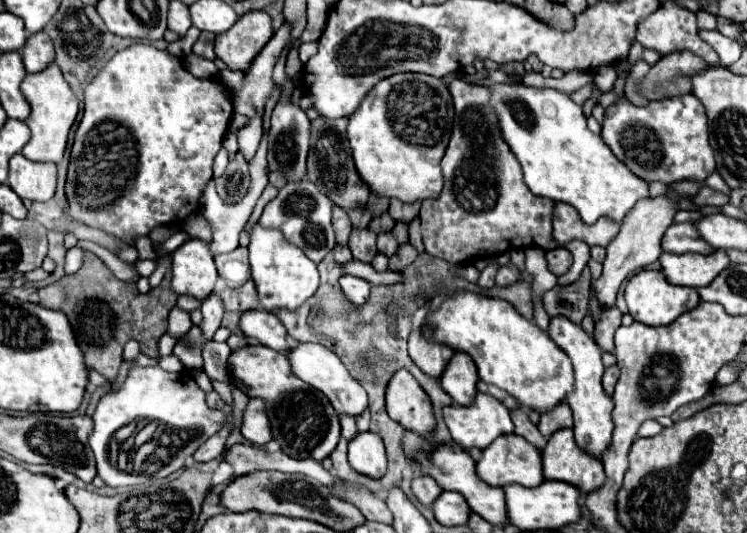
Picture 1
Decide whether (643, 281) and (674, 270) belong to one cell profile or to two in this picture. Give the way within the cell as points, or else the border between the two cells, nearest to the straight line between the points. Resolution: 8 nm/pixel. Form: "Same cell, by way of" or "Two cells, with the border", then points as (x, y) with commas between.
Two cells, with the border (658, 268), (665, 274), (665, 277), (667, 278), (667, 281), (669, 281), (669, 283), (672, 283), (673, 285), (682, 285), (698, 288)

